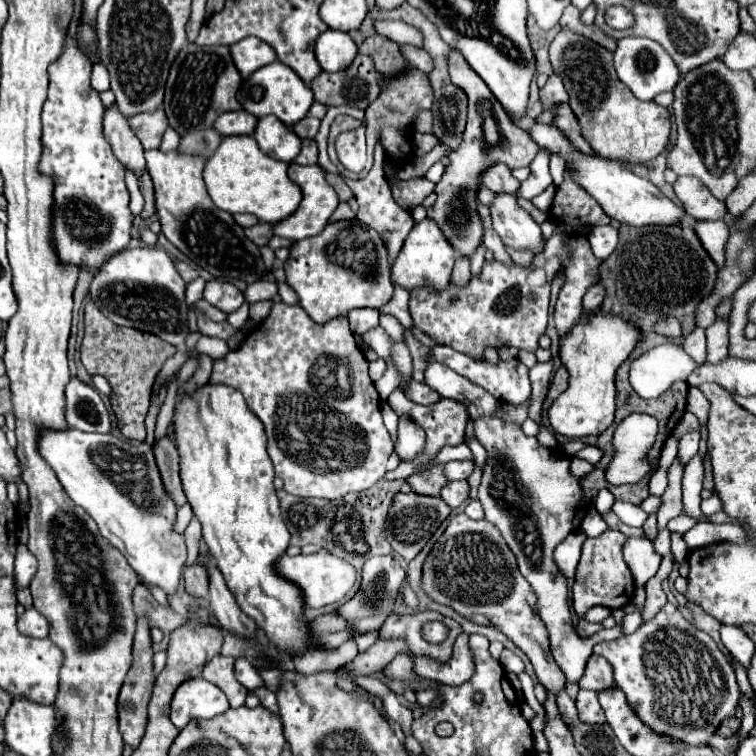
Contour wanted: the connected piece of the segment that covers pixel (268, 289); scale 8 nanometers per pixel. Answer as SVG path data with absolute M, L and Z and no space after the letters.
M256 281L252 285L246 287L244 291L244 299L246 303L256 303L256 301L264 301L264 299L272 299L278 293L276 285L272 281Z

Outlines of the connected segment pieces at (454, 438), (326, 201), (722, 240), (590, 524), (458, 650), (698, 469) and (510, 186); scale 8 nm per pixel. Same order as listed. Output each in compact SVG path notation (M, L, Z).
M396 389L396 391L388 397L387 403L394 409L394 413L396 413L398 417L402 417L402 415L404 415L404 417L410 417L410 419L412 419L418 427L422 427L424 433L426 433L426 447L422 449L422 453L420 453L418 457L414 457L412 461L400 463L394 471L388 471L388 473L386 473L386 479L388 479L388 481L394 481L394 479L408 479L408 477L414 475L418 469L426 467L426 465L438 455L438 451L440 451L444 445L460 445L460 443L462 443L464 427L466 427L466 423L468 423L468 415L466 415L466 407L464 407L464 405L460 405L460 403L456 403L456 401L452 401L452 399L440 399L438 403L424 407L424 405L410 403L410 399L406 399L406 395L404 395L400 389Z
M290 163L290 167L288 167L288 177L290 177L294 183L300 185L304 197L302 197L302 203L300 203L300 207L296 209L294 215L290 215L288 219L284 219L284 221L280 221L280 223L274 225L274 235L288 237L288 239L292 239L292 241L300 241L300 239L318 235L318 233L326 227L326 223L328 223L330 215L334 213L334 209L338 207L336 191L328 185L328 181L326 181L326 177L324 177L324 171L322 171L322 167L318 167L318 165L306 165L306 167L304 167L304 165L298 165L298 163Z
M696 221L694 231L698 233L704 249L714 259L718 267L724 267L726 261L726 241L728 241L728 227L724 221Z
M592 507L592 509L588 509L586 517L582 519L580 529L586 533L586 537L598 537L598 535L602 535L604 531L608 531L610 527L608 527L606 521L600 517L600 513Z
M461 633L454 643L454 653L448 663L438 663L426 657L418 657L416 673L424 679L432 679L444 685L462 685L466 683L474 673L474 660L469 649L469 635Z
M696 453L684 467L682 491L684 491L684 511L688 511L692 517L700 521L704 521L704 513L700 511L702 479L704 479L704 463L702 463L702 455Z
M494 163L494 167L488 167L482 173L482 183L494 193L510 193L510 195L516 195L520 187L520 181L512 177L510 169L504 163Z

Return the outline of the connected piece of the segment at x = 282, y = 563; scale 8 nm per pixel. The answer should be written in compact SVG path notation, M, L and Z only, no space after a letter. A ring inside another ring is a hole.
M320 549L318 553L312 553L312 555L296 555L296 557L290 557L290 555L282 555L276 563L276 569L278 573L296 583L302 591L302 599L304 599L304 607L324 607L324 605L330 605L330 603L338 603L344 599L344 595L350 591L350 587L354 585L356 581L356 571L350 563L342 561L340 557L334 557L330 555L328 551Z

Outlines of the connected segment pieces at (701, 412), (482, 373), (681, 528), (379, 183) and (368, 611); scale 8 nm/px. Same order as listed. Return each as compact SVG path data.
M690 387L690 391L688 391L688 411L698 417L700 425L706 425L710 401L702 395L702 391L698 387Z
M436 345L430 353L428 353L428 363L432 361L438 361L438 363L444 363L446 367L450 367L452 371L456 371L458 375L470 379L472 383L480 385L484 391L488 391L490 395L494 395L498 401L502 403L524 403L530 393L532 393L532 387L530 387L529 369L526 365L522 365L518 359L514 361L500 361L498 365L492 365L488 361L474 361L470 359L468 355L464 353L458 353L454 351L452 347L446 347L446 345Z
M678 515L678 517L674 517L670 523L668 523L668 529L672 531L672 533L686 533L688 529L692 529L696 525L696 521L692 519L692 517L688 517L688 515Z
M378 143L378 145L376 145L376 151L374 151L374 167L370 169L370 173L368 173L364 179L360 179L360 181L346 179L346 183L348 183L348 187L354 191L354 197L356 197L358 205L360 205L360 209L358 209L358 221L362 221L362 223L374 227L374 229L380 233L380 237L386 241L388 253L390 253L390 257L392 257L392 261L394 261L394 259L398 257L398 253L400 253L400 249L402 249L402 245L404 245L404 239L408 237L408 233L410 233L414 221L412 221L410 213L404 211L404 209L400 209L400 207L396 205L396 201L392 199L390 185L388 185L388 181L386 181L386 177L384 177L384 171L382 171L382 163L384 163L384 149L382 149L382 145Z
M372 557L372 563L364 563L362 583L360 583L358 593L350 601L346 601L336 611L336 615L346 619L348 627L352 629L354 635L378 631L382 627L382 623L386 621L386 617L392 613L394 603L400 599L400 589L402 589L404 579L406 579L406 571L400 567L400 563L396 563L396 559L392 559L392 557Z

